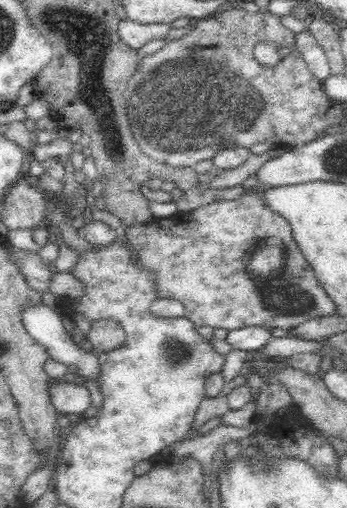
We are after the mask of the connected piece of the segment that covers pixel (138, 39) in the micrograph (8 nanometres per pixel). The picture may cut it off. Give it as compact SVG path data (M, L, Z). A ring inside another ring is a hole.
M124 19L120 22L118 33L128 47L137 50L149 41L162 39L170 29L172 26L167 23L141 24Z

